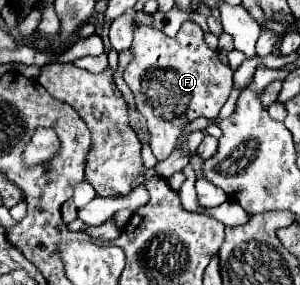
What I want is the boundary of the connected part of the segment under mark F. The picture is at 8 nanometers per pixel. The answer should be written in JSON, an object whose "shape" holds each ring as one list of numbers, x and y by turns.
{"shape":[[191,21,183,23,175,37,165,35,155,27,137,27,133,31,131,51,133,61,125,67,123,79,135,95,135,105,139,113,147,119,151,151,159,161,163,161,173,151,187,123,197,117,219,115,231,93,233,69,221,63,219,53,205,43,201,27]]}

